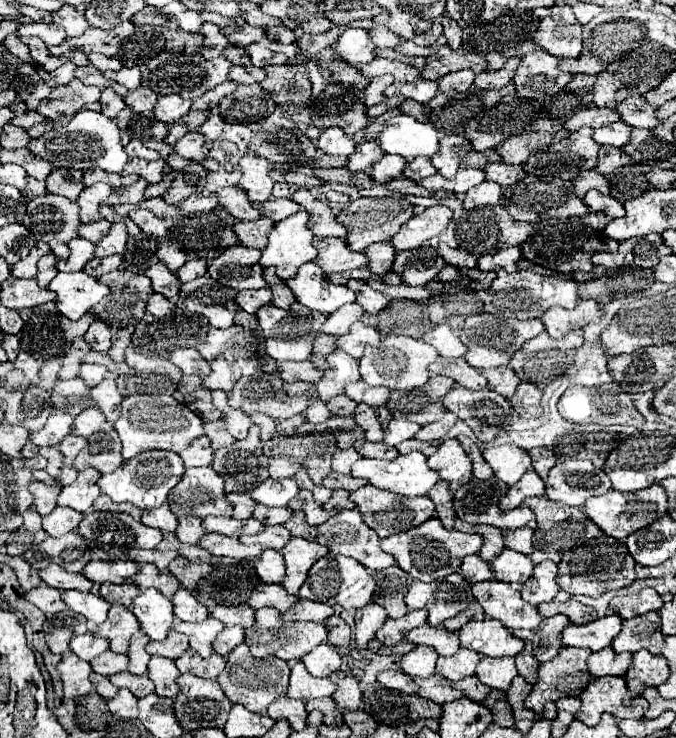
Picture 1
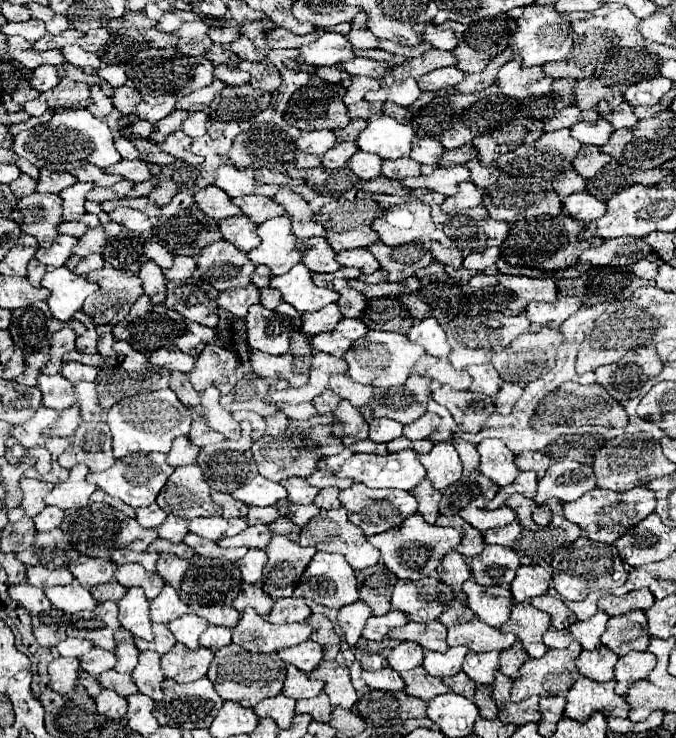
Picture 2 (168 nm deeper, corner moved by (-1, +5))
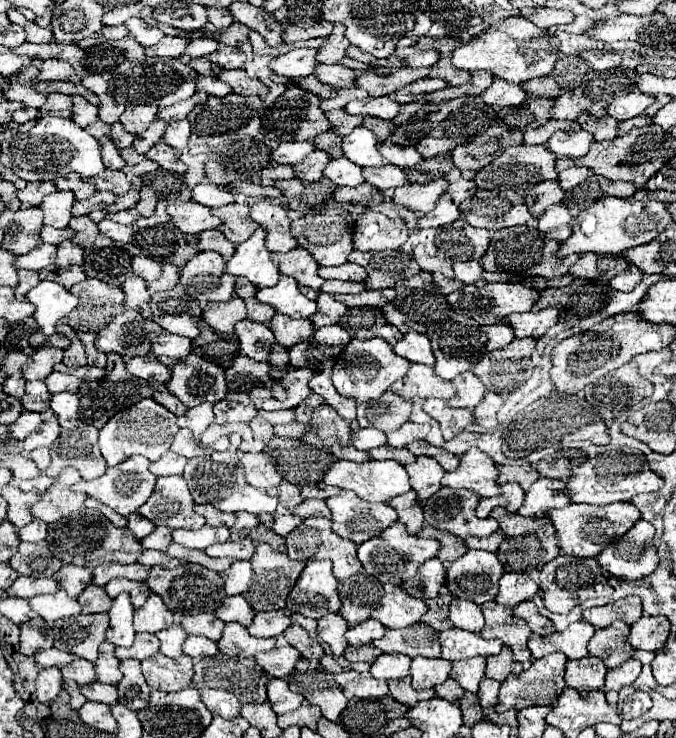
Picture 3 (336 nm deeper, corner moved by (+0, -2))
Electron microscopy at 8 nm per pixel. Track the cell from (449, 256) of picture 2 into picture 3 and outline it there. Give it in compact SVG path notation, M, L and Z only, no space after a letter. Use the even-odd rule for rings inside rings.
M424 245L416 247L414 249L414 259L418 261L418 265L422 267L422 271L428 271L428 273L436 273L440 271L444 277L454 277L454 269L452 269L452 261L446 261L446 257L430 257L426 251L424 251Z

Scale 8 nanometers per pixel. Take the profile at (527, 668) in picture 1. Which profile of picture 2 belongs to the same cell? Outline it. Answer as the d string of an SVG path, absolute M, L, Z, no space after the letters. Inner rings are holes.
M515 640L515 644L511 648L501 652L501 656L499 656L499 672L509 676L509 678L517 678L519 668L523 666L525 660L529 660L529 656L525 654L523 644L519 640Z

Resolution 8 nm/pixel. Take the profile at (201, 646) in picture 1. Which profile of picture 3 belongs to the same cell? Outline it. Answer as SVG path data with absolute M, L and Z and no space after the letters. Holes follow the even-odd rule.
M174 623L172 627L164 629L164 631L158 631L156 637L160 639L160 653L164 653L166 657L172 657L172 659L178 659L182 657L182 641L188 637L186 631L182 631L182 627L178 623Z

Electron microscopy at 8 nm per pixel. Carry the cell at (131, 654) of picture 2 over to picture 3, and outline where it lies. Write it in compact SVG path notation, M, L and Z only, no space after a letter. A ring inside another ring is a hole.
M104 641L100 645L100 655L96 659L96 673L98 673L98 681L100 683L110 683L110 685L118 685L118 681L122 679L122 671L120 671L120 659L114 657L114 645Z

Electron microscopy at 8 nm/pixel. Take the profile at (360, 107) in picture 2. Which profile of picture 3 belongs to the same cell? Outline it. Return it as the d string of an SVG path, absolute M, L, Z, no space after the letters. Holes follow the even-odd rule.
M328 111L326 117L330 119L330 123L334 125L334 129L336 129L338 135L348 135L348 133L350 133L354 127L358 127L358 125L362 123L362 119L364 119L364 117L360 117L360 115L350 115L350 113L346 113L346 111Z

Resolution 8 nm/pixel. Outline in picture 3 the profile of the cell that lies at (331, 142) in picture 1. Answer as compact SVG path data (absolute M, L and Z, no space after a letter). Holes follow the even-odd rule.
M306 141L306 143L282 143L278 149L272 151L272 159L276 163L296 165L298 161L304 161L312 151L316 151L316 145L310 141Z

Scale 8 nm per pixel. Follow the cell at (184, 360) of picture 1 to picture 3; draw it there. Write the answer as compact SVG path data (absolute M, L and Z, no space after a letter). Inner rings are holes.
M144 355L144 357L132 357L126 361L126 367L132 375L148 381L170 381L170 367L162 365L154 355Z

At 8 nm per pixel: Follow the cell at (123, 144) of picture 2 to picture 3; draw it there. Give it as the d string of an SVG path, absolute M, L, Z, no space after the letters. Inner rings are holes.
M112 141L102 143L102 157L104 157L104 165L108 169L124 169L126 167L126 161L120 155L120 149Z

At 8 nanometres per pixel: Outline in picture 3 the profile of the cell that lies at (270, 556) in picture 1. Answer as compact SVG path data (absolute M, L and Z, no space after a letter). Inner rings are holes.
M234 561L232 567L226 571L226 593L228 595L238 595L238 593L246 593L248 585L250 585L250 577L252 577L252 563L250 561Z

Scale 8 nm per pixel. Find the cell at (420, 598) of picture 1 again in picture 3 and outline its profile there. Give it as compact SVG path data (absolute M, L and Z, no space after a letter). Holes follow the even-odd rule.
M396 587L392 593L386 593L382 597L378 607L372 609L372 617L390 629L402 629L420 623L426 611L428 611L426 601L410 597L402 587Z

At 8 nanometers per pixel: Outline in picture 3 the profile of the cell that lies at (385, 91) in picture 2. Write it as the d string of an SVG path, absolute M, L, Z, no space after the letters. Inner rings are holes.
M392 95L376 97L376 99L356 99L346 105L346 111L352 115L372 115L380 119L394 119L400 111L402 103L394 101Z

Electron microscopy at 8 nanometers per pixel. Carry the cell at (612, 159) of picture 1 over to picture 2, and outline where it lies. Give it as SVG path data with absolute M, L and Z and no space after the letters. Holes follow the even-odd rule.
M583 146L583 150L579 150L579 154L573 160L573 168L583 176L583 178L593 178L607 162L609 158L605 154L599 154L597 146Z

